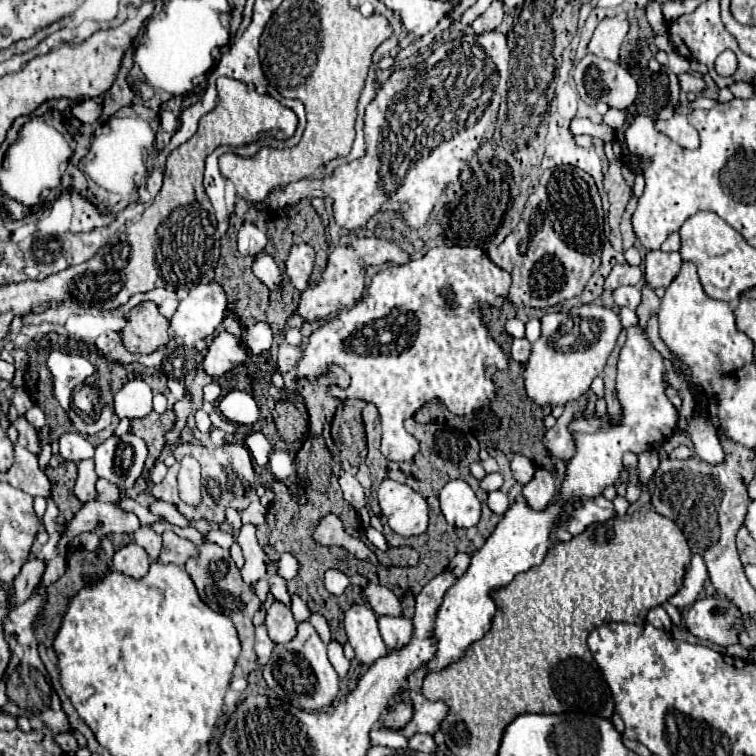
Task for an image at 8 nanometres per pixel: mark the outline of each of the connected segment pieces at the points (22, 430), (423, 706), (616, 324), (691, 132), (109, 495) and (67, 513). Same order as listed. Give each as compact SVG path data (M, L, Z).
M18 418L16 422L14 422L14 426L18 428L18 442L26 448L26 450L30 450L32 454L36 454L36 456L40 456L40 440L38 440L38 432L36 432L36 428L32 426L32 424L28 424L28 420L26 418Z
M406 690L402 694L402 698L406 698L406 700L410 700L414 704L412 722L404 730L400 730L406 738L412 738L418 732L434 734L440 728L440 722L444 720L444 716L448 712L444 702L430 702L420 692L414 692L414 690Z
M600 306L600 324L602 332L596 338L596 342L584 350L572 350L572 352L562 352L554 348L554 336L562 322L568 318L568 312L550 312L542 316L542 338L532 344L532 354L524 370L524 384L528 396L538 404L538 406L556 406L556 404L566 404L590 390L590 384L596 376L602 374L606 366L606 358L616 346L616 338L622 332L622 324L618 318L618 312L614 308L604 308Z
M676 112L668 120L656 120L656 128L662 134L666 134L668 138L672 138L674 142L678 142L680 146L688 148L688 150L696 150L700 146L700 136L684 114Z
M98 478L95 487L98 492L97 499L99 501L114 503L116 500L118 500L120 488L118 488L116 484L110 484L107 480Z
M62 462L60 468L46 470L48 480L52 482L52 498L60 510L60 516L56 522L68 522L80 508L82 504L76 500L72 488L76 482L76 464L74 462Z

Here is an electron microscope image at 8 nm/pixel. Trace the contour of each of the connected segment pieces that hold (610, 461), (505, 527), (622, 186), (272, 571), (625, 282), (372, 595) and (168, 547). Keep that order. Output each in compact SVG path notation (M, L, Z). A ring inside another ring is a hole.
M640 326L628 328L628 338L626 344L620 352L618 360L618 376L616 376L616 392L618 400L622 404L622 424L620 426L604 426L598 416L590 418L590 414L572 420L570 432L574 434L576 440L576 454L568 462L566 468L566 478L562 482L562 492L560 498L564 502L574 502L574 500L586 500L592 496L600 496L600 492L614 484L624 470L622 466L622 454L624 452L642 452L656 448L656 442L664 442L668 436L672 436L676 422L678 422L678 412L670 404L670 400L664 394L664 384L662 384L662 356L658 350L654 350L646 338L646 334L640 330Z
M524 500L510 506L486 544L472 556L466 574L460 576L456 584L446 592L432 626L432 636L436 638L436 654L422 666L424 674L446 670L450 664L458 662L464 656L472 642L478 642L490 630L494 614L498 610L498 602L492 594L508 586L518 572L526 572L544 560L546 550L552 546L548 538L552 524L558 520L558 514L562 510L570 508L560 504L562 502L552 502L542 512L532 510Z
M610 162L610 166L608 166L608 174L604 176L604 192L606 192L608 200L610 200L610 214L608 214L610 228L612 228L610 242L612 242L614 250L624 252L618 226L620 226L620 218L624 214L624 208L626 208L630 196L632 196L632 190L624 180L622 166L618 162Z
M268 564L268 580L270 580L270 592L278 602L284 602L286 606L292 604L292 594L288 590L288 582L276 574L276 564Z
M618 264L612 268L610 276L606 278L606 284L604 284L604 290L606 292L612 292L620 286L636 286L640 284L644 278L642 270L638 266L628 266L628 264Z
M368 584L368 588L364 590L364 596L366 596L370 608L378 616L398 616L398 618L402 616L402 604L394 596L394 592L390 592L388 588L384 588L380 584Z
M164 532L162 538L164 538L164 548L160 552L160 562L176 564L176 566L184 568L184 562L188 558L196 556L198 546L194 542L186 540L186 538L180 538L174 532Z

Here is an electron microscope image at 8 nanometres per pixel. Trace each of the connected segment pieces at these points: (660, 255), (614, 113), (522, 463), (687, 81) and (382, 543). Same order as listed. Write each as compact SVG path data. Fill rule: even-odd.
M654 250L646 254L646 284L652 288L658 286L668 286L672 282L672 278L676 278L676 274L680 272L682 266L682 256L678 252L662 252L662 250Z
M610 108L606 114L604 114L604 122L612 128L620 128L624 124L624 112L616 110L616 108Z
M514 454L512 462L510 462L510 470L512 470L512 476L516 478L516 482L528 484L532 480L532 474L536 472L536 466L526 456Z
M688 72L678 74L678 82L680 82L680 90L682 92L702 92L704 90L704 80L702 76L692 76Z
M368 528L366 530L366 538L378 548L378 550L382 550L382 552L386 552L388 550L388 542L386 542L386 538L378 532L378 530L374 530L374 528Z

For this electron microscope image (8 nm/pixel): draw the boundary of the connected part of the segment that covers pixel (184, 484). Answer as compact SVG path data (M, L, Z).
M192 456L180 460L178 472L178 492L180 500L186 504L200 504L200 466Z

